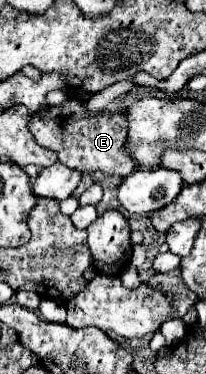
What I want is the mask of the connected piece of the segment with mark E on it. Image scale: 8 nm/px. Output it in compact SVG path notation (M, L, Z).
M67 98L61 106L47 106L29 118L29 132L41 146L57 152L59 162L65 166L89 174L101 170L103 174L117 174L123 178L137 168L137 162L125 152L127 128L129 124L123 112L89 112L81 98Z

